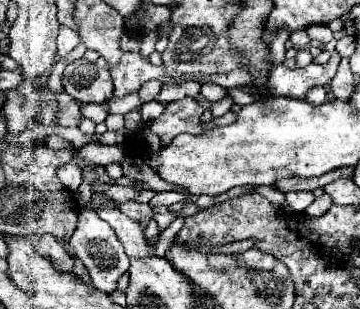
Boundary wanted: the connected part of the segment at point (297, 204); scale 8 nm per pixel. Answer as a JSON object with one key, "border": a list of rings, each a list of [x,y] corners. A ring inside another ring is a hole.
{"border":[[[287,193],[285,199],[287,199],[287,203],[289,203],[297,213],[301,213],[305,207],[309,207],[309,203],[311,203],[315,197],[313,197],[313,193]]]}

